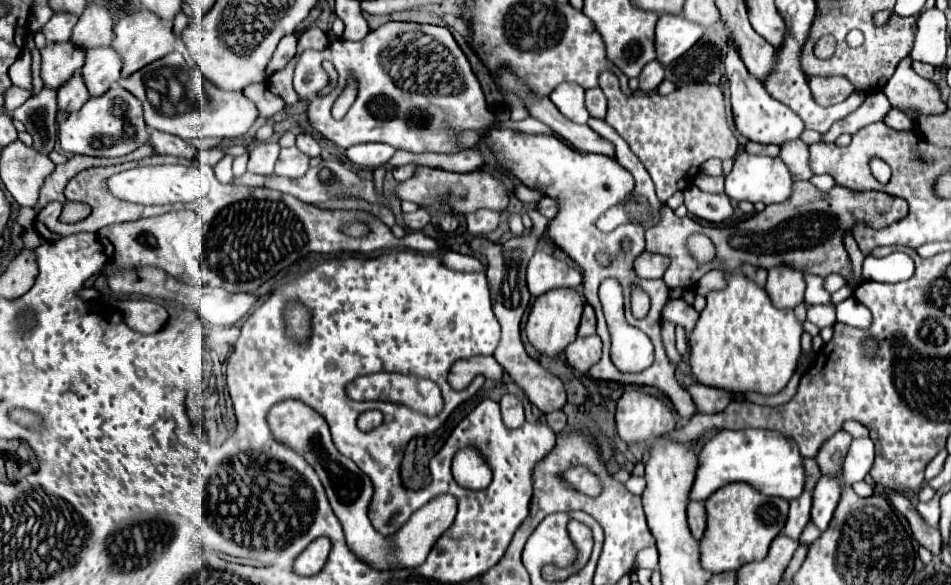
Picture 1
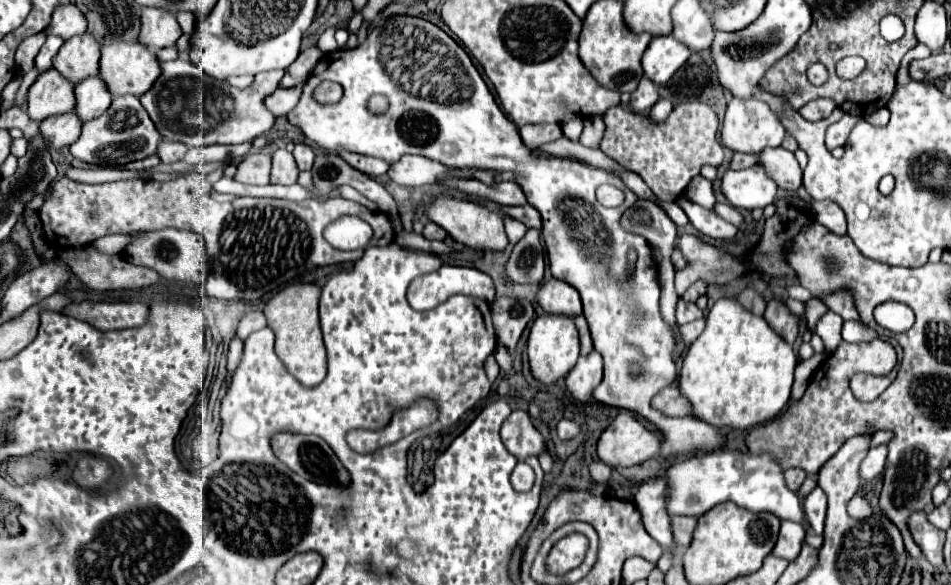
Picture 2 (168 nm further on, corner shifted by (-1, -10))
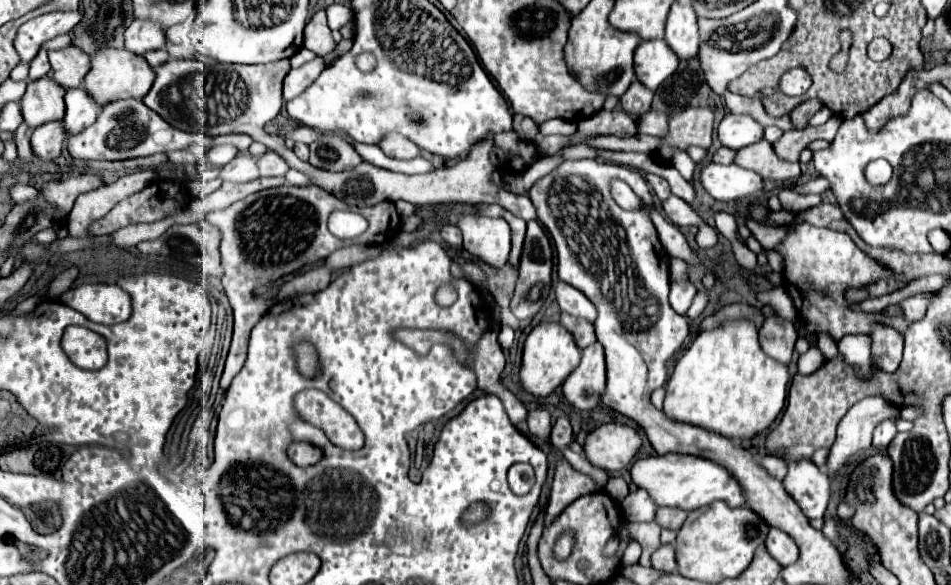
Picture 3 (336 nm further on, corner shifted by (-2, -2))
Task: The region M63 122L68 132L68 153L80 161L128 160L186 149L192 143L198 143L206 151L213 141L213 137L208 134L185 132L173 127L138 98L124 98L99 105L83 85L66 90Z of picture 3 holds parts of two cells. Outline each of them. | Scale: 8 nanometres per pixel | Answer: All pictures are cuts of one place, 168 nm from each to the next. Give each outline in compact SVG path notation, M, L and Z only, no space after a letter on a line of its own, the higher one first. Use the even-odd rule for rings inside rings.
M83 85L67 89L63 122L68 136L80 133L92 125L98 119L101 111L102 105L94 101L89 90L85 89Z
M124 98L116 101L109 101L102 106L98 119L75 135L69 135L68 153L73 159L80 161L100 160L119 161L133 159L134 157L146 157L156 153L168 152L171 150L186 149L192 143L204 150L211 147L213 137L200 132L180 131L173 125L164 121L158 113L149 109L142 100L138 98Z

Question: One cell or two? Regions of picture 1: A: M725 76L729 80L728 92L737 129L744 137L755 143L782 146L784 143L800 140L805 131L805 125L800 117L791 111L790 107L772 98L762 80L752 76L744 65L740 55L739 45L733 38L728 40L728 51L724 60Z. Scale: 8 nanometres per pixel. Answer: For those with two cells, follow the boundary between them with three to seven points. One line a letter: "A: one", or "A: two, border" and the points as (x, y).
A: one

